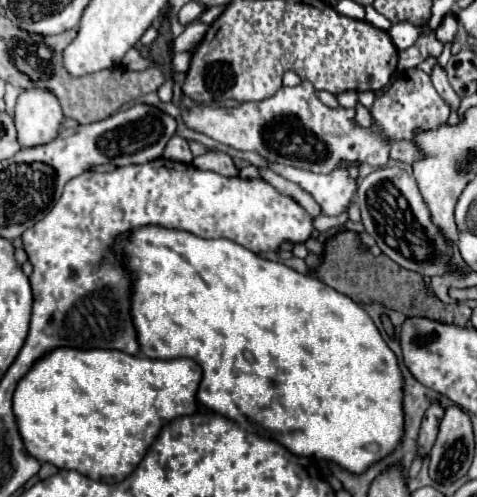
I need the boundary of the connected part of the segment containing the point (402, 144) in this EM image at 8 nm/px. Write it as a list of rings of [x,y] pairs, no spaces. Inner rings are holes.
[[[398,141],[398,143],[390,143],[390,159],[402,161],[402,163],[412,163],[420,157],[418,149],[410,143],[410,141]]]

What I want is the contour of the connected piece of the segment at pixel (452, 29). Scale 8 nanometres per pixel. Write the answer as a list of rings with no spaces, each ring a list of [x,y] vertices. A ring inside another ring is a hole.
[[[448,11],[440,23],[440,27],[436,29],[436,37],[442,41],[442,43],[450,43],[454,39],[458,31],[458,19],[454,19],[454,13]]]

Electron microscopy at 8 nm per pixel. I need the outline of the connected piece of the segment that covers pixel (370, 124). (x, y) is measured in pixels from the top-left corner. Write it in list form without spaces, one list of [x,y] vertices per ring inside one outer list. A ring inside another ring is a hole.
[[[358,105],[358,109],[356,109],[354,123],[358,123],[360,127],[366,127],[368,131],[374,131],[374,119],[372,119],[372,115],[368,113],[368,109],[362,107],[362,105]]]

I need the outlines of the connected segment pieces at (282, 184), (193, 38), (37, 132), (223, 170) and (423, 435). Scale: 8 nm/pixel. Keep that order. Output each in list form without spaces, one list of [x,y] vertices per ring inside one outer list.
[[[260,167],[260,175],[262,175],[262,179],[264,179],[266,183],[270,183],[270,185],[272,185],[274,189],[278,189],[282,195],[292,197],[296,203],[300,203],[310,217],[318,217],[318,209],[320,209],[318,203],[316,203],[306,191],[302,191],[296,183],[286,181],[284,177],[276,175],[274,171],[270,171],[270,169],[266,169],[266,167]]]
[[[200,19],[194,21],[194,23],[190,23],[190,25],[186,27],[186,31],[184,31],[178,39],[174,39],[174,51],[190,51],[188,45],[200,43],[200,41],[204,39],[206,31],[208,31],[208,25],[202,23]]]
[[[42,87],[24,89],[14,111],[18,143],[22,147],[50,143],[58,135],[62,119],[64,115],[60,103],[52,91]]]
[[[208,151],[200,157],[196,157],[192,161],[194,167],[198,169],[206,169],[206,171],[214,171],[218,175],[224,177],[238,177],[238,169],[234,165],[234,161],[226,155],[226,153],[218,153],[218,151]]]
[[[434,401],[428,409],[426,415],[422,419],[422,427],[420,427],[420,437],[418,437],[418,445],[420,445],[420,453],[428,455],[428,451],[432,449],[436,435],[438,435],[438,425],[442,421],[444,415],[444,407],[440,405],[440,401]]]

